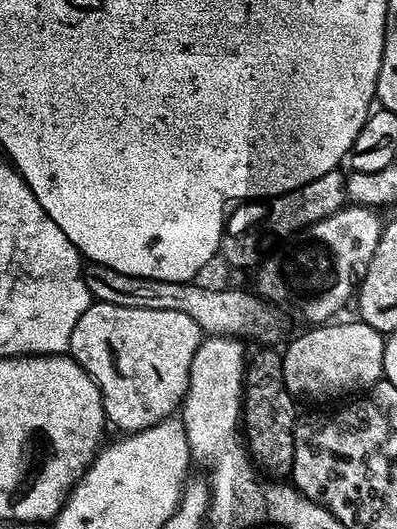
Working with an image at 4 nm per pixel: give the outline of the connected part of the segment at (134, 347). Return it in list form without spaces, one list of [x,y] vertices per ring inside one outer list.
[[[90,302],[86,311],[81,314],[79,321],[75,321],[75,329],[71,329],[71,341],[69,342],[68,354],[84,371],[93,378],[95,385],[101,394],[103,409],[105,410],[106,420],[113,423],[121,430],[121,433],[132,433],[135,431],[146,431],[149,427],[154,427],[157,423],[162,423],[164,419],[170,418],[185,402],[185,394],[189,388],[189,374],[195,353],[199,349],[203,338],[201,327],[187,313],[182,311],[172,311],[171,309],[131,309],[127,305],[111,305],[110,303]]]

